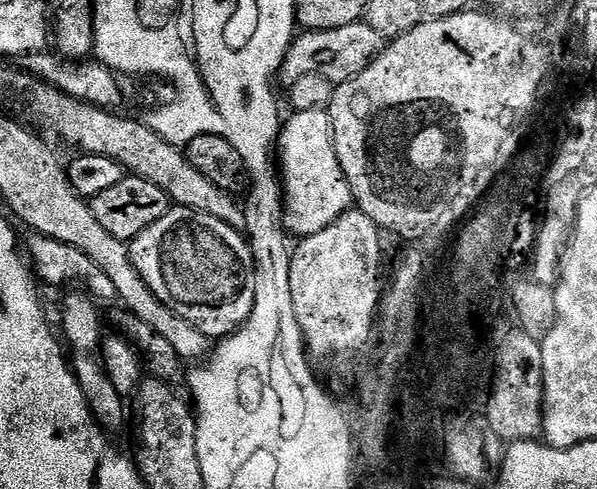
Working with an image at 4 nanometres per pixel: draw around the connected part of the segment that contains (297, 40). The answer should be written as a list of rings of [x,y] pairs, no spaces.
[[[367,21],[342,25],[342,29],[329,31],[304,31],[297,34],[288,46],[284,55],[284,63],[278,72],[279,82],[284,82],[285,88],[292,87],[294,81],[307,75],[322,73],[333,85],[339,85],[358,77],[378,58],[386,46],[386,41],[378,29],[374,29]]]

